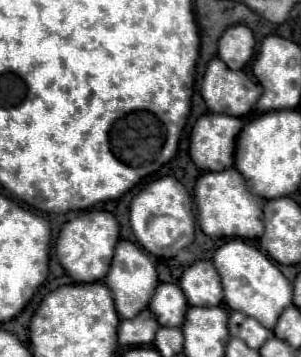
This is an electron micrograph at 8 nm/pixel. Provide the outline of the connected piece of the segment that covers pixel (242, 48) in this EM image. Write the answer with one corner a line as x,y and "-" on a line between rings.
247,25
229,27
219,39
219,57
229,69
243,69
253,57
255,37

